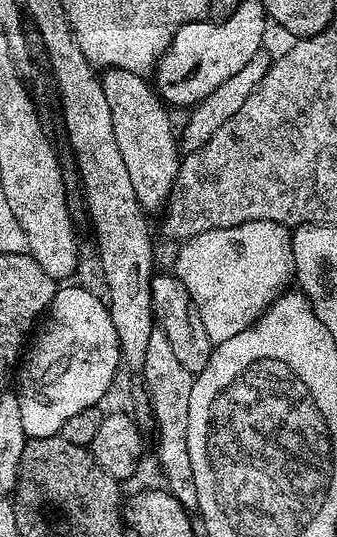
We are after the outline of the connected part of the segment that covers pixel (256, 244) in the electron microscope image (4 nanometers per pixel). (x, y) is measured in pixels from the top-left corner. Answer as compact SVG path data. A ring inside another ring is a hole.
M272 221L246 222L238 229L239 245L231 247L228 255L204 259L204 239L189 239L176 255L173 272L186 285L196 312L206 325L213 345L230 341L259 319L262 312L287 288L294 269L291 230Z

